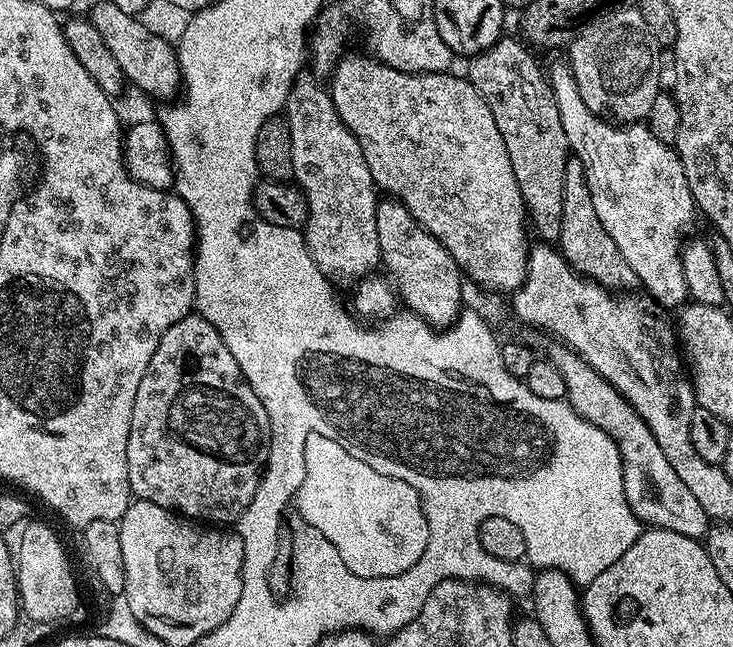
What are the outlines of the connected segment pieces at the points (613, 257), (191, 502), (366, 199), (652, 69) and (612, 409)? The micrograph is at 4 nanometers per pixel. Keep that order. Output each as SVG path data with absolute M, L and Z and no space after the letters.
M569 155L566 162L566 178L562 182L562 230L558 251L576 273L587 280L595 280L603 288L632 290L637 287L638 281L634 270L630 270L630 262L622 258L622 250L614 246L614 238L610 238L602 222L598 222L598 213L594 211L594 198L590 198L584 167L574 155Z
M198 314L183 316L158 342L158 350L154 350L154 358L150 358L150 366L146 366L146 374L142 374L142 382L138 385L138 394L134 394L134 414L130 414L130 438L126 438L126 474L130 482L130 490L137 500L154 502L154 506L162 506L189 520L207 522L212 526L232 526L240 519L240 515L250 506L254 494L260 485L262 466L267 465L268 451L272 441L270 418L266 414L266 406L258 402L258 394L250 390L238 362L234 362L234 354L226 350L226 342Z
M312 74L297 76L286 105L286 119L290 126L290 154L294 154L292 175L295 183L304 191L308 203L308 221L304 223L302 229L304 245L308 248L310 258L314 258L318 270L322 270L322 274L329 280L359 282L373 275L382 264L376 217L378 189L372 182L366 158L362 158L362 146L358 146L358 138L354 138L354 134L346 130L342 118L338 118L331 91L319 83L323 84Z
M636 6L612 11L587 21L573 35L566 49L566 63L572 70L582 102L590 106L595 116L602 116L609 122L644 122L654 98L662 90L662 48Z
M559 342L549 345L546 358L558 366L558 374L562 374L566 382L568 405L579 416L586 418L586 422L598 426L598 430L606 433L618 446L624 497L632 513L651 527L674 530L703 541L708 535L710 518L694 499L694 494L690 494L690 490L682 483L682 478L674 474L666 454L662 454L662 446L658 446L658 438L650 434L650 426L642 422L634 406L630 406L630 402L626 402L626 398L622 398L622 394L618 394L618 390L614 390L614 386L610 386L610 382L606 382L606 378L602 378L602 374L598 374L598 370L594 370L594 366L584 361L573 348Z

